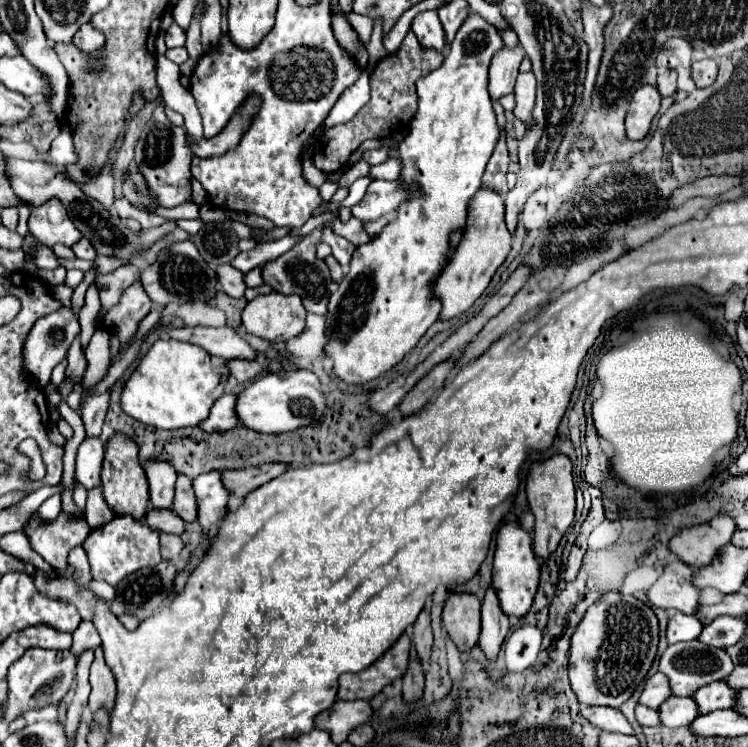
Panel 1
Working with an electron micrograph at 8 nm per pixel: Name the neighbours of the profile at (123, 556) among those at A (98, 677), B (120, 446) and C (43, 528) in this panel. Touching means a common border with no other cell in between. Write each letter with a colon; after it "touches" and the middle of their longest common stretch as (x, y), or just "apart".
A: apart
B: touches (131, 516)
C: touches (85, 537)

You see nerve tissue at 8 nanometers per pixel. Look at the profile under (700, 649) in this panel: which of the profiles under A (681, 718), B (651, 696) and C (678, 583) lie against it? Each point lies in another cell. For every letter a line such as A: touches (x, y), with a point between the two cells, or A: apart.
A: touches (681, 696)
B: touches (667, 680)
C: apart

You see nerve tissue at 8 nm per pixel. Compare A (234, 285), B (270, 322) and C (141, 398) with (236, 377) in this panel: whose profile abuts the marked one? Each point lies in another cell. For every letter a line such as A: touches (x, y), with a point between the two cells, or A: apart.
A: apart
B: apart
C: touches (227, 377)

